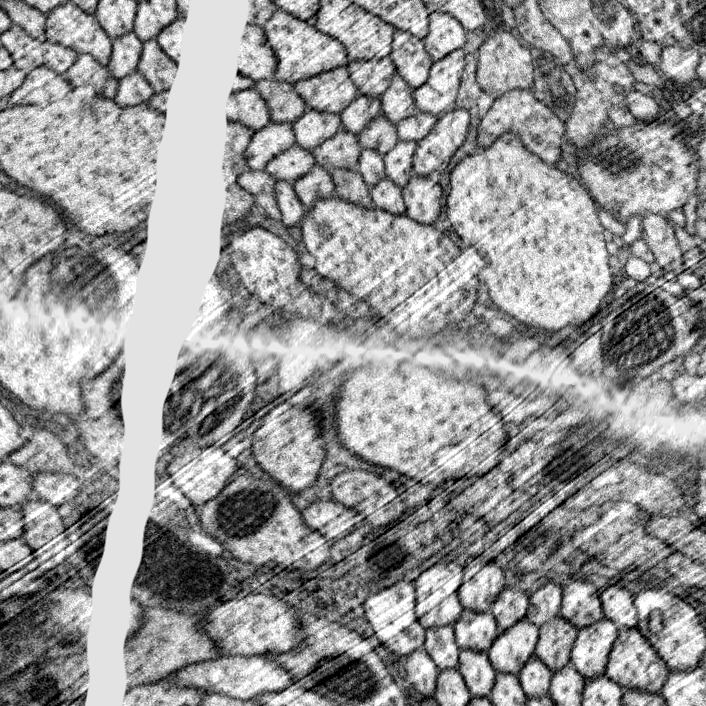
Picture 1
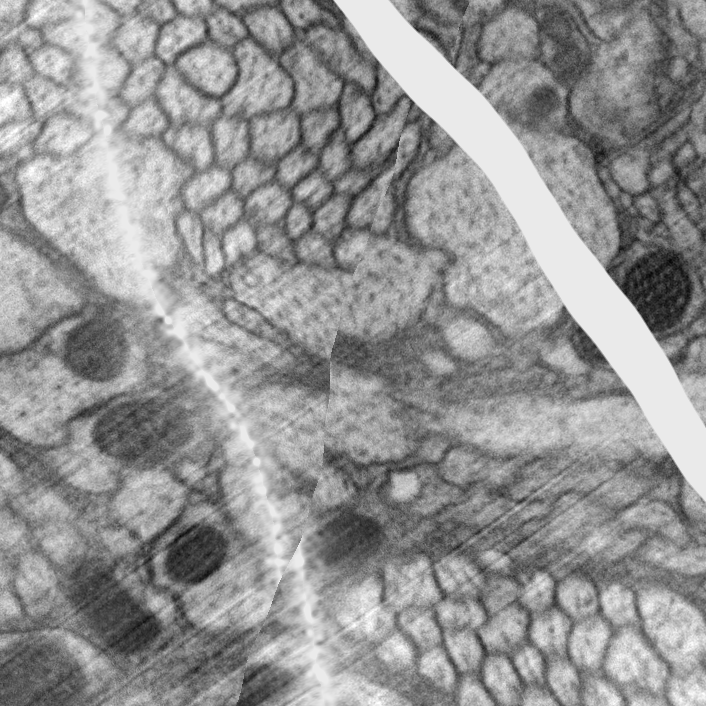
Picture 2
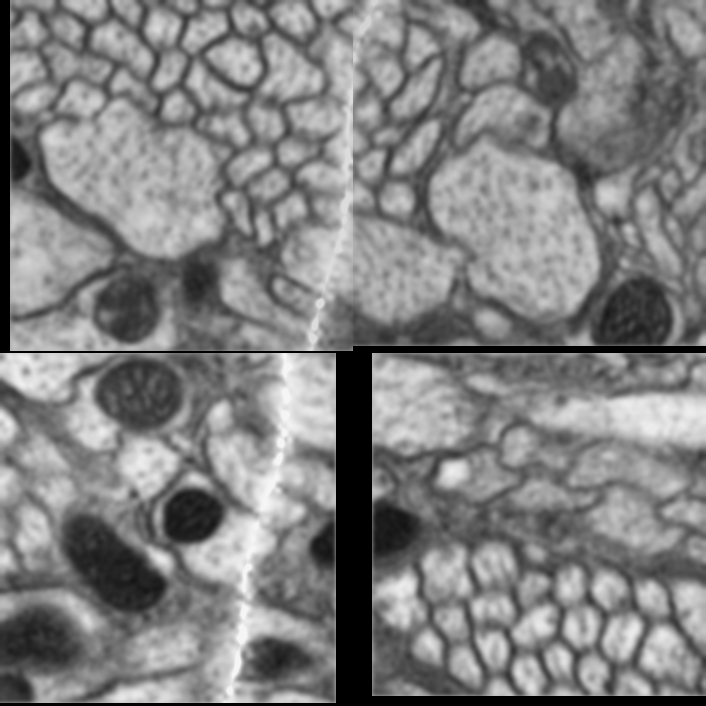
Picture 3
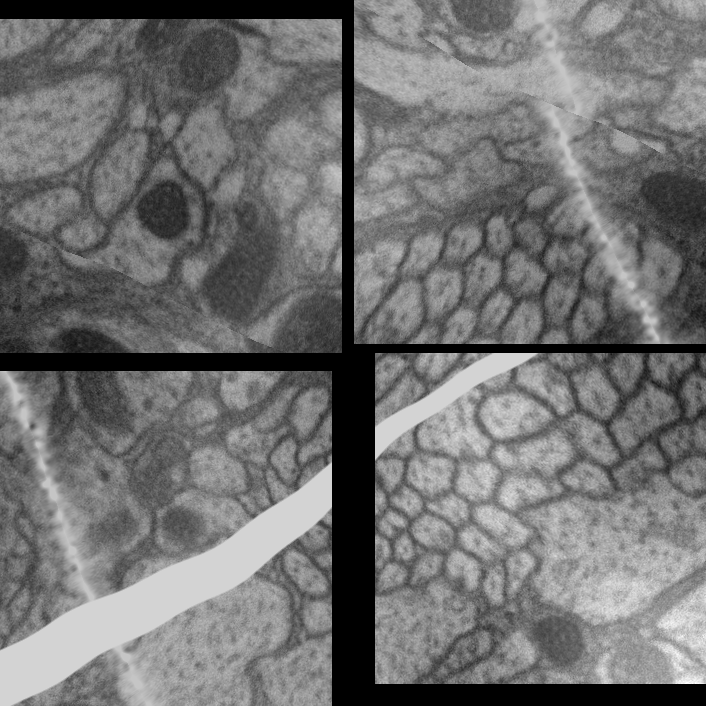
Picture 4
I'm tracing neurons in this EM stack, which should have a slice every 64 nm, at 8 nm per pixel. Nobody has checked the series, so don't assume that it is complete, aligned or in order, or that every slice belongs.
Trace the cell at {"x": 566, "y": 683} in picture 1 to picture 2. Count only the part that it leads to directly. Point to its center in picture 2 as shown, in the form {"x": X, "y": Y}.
{"x": 563, "y": 678}

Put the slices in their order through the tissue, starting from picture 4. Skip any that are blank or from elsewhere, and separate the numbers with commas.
4, 2, 3, 1

